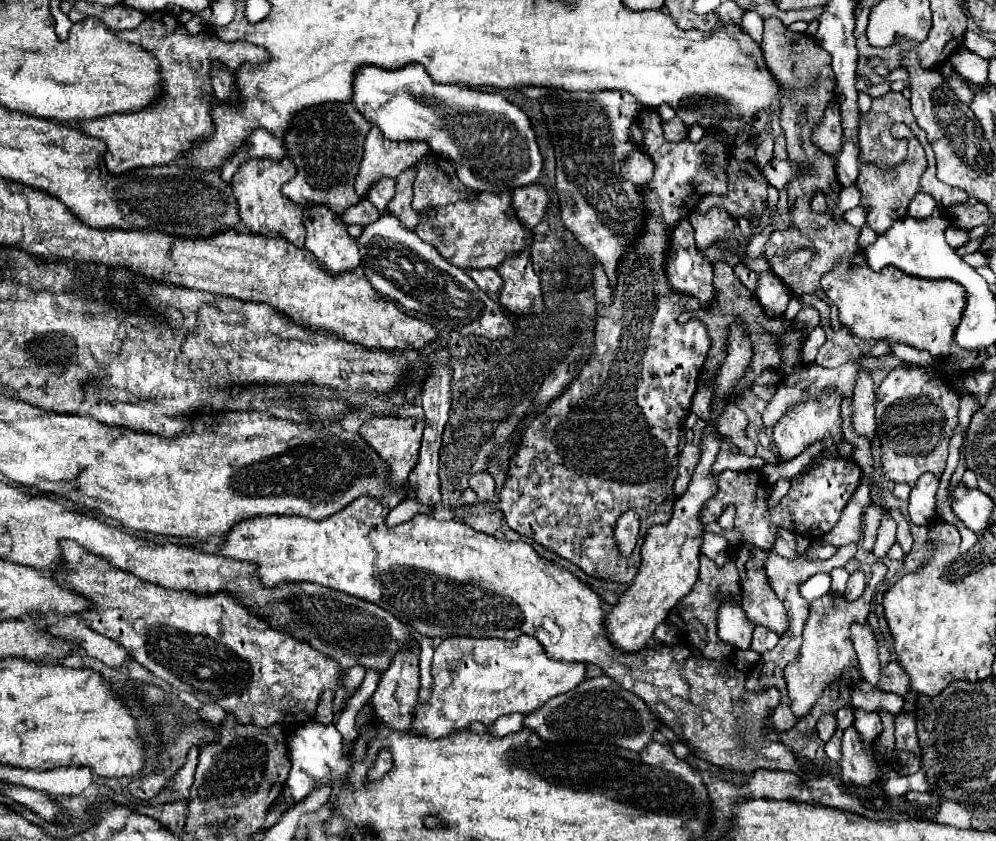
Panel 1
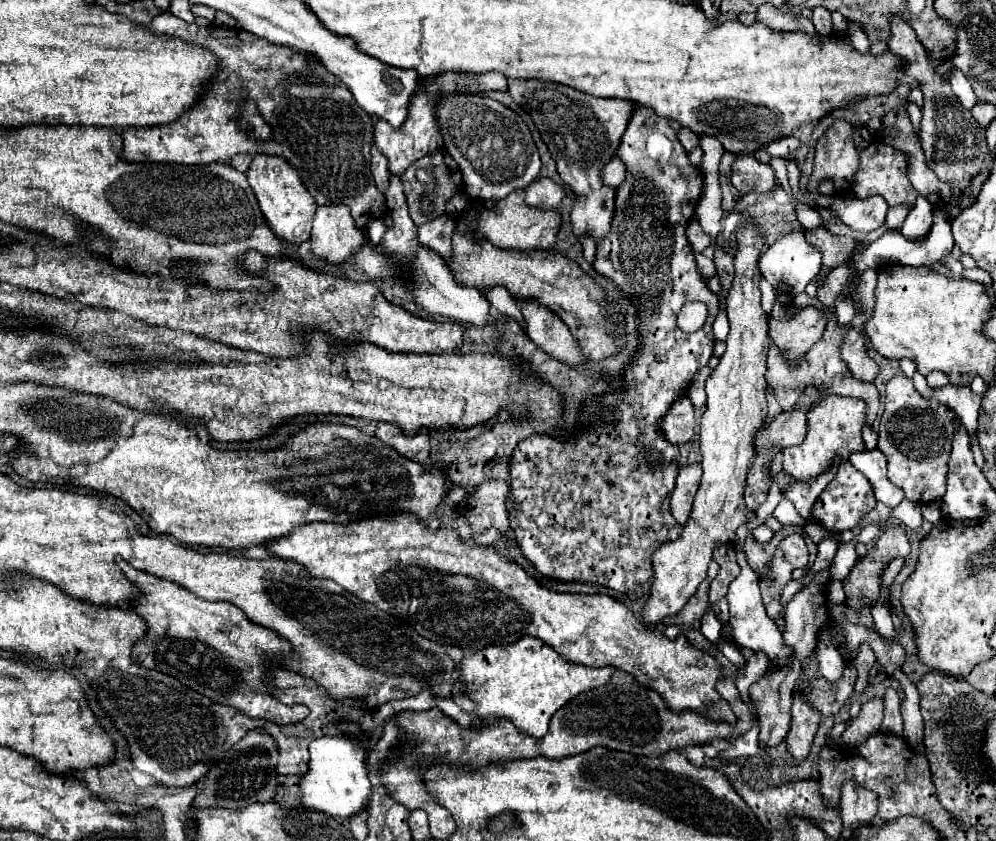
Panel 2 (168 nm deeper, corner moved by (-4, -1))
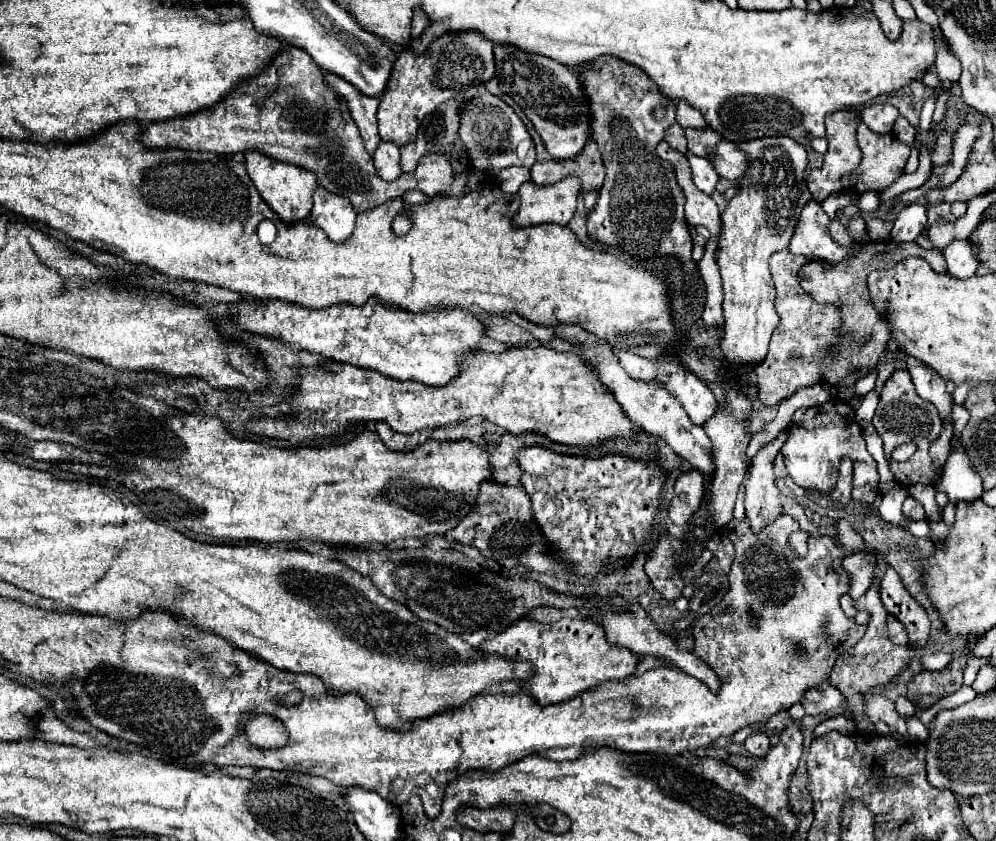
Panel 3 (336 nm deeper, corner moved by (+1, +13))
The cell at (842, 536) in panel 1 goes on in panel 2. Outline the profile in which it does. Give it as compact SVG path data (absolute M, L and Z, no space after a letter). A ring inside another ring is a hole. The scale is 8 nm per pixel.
M904 374L886 384L886 404L880 418L878 450L888 460L888 480L902 488L906 498L918 504L940 500L946 492L946 474L950 458L950 436L958 416L944 404L918 394L912 380Z

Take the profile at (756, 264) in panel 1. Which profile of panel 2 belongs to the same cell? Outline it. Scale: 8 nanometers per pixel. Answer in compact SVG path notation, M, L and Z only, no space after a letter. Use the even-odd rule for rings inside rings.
M794 230L792 234L784 236L782 240L778 240L782 244L772 244L772 248L768 248L764 252L764 256L758 260L758 266L760 266L760 272L762 276L772 282L772 286L778 290L778 292L788 292L792 296L804 292L804 288L808 286L808 282L812 278L818 276L820 272L820 266L822 266L822 254L816 246L808 244L804 240L804 232L802 230Z

